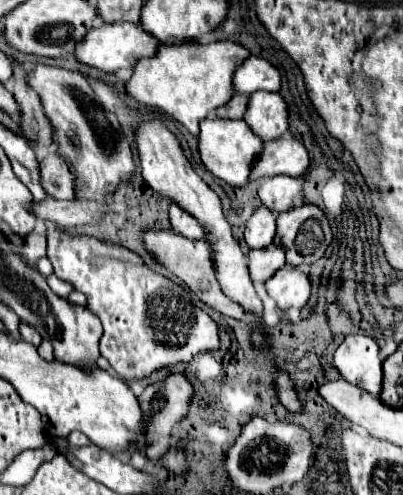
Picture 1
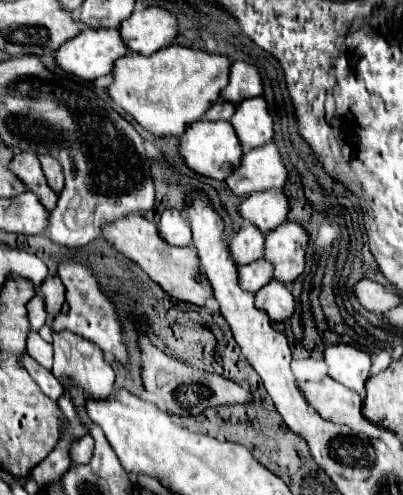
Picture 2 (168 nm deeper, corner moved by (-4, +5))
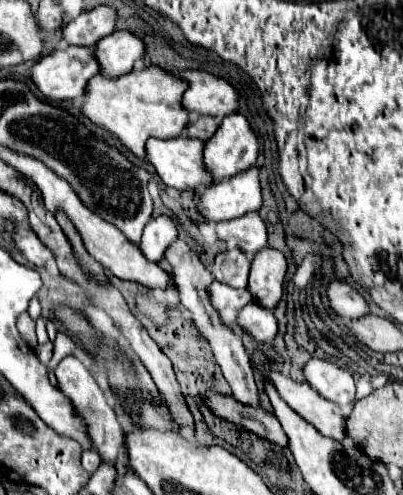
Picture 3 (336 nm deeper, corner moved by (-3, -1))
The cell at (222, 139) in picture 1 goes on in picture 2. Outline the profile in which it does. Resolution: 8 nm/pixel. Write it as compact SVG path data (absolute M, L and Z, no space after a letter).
M198 120L186 126L184 134L178 140L178 152L186 168L214 180L224 180L226 176L230 176L230 172L234 172L234 168L240 164L240 158L242 158L242 146L234 136L234 128L230 126L230 122Z

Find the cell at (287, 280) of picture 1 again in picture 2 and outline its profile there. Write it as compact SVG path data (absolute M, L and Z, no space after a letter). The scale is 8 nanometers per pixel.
M270 280L264 288L260 288L254 296L256 308L262 308L266 316L270 316L272 324L288 322L294 312L294 298L290 292L290 286L278 284L276 280Z

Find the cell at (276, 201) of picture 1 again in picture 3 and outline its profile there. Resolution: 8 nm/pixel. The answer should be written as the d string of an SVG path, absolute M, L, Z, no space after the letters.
M255 210L255 212L243 214L239 218L219 222L217 236L221 240L235 238L237 246L241 246L241 250L245 250L245 254L253 256L255 252L259 252L261 248L267 246L267 224L261 218L261 214Z

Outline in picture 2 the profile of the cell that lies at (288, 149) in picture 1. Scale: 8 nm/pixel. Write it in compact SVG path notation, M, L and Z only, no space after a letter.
M274 144L248 150L242 164L224 180L234 196L248 196L254 190L282 188L286 182L286 168Z

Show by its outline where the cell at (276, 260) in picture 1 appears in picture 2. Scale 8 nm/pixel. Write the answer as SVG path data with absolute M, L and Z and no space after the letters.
M256 260L254 264L242 266L242 270L238 272L238 280L242 284L242 290L256 294L258 288L272 280L272 264L266 260Z

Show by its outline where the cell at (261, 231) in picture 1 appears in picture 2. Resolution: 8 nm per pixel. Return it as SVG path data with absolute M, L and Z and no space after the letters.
M254 224L244 226L236 236L230 238L228 252L230 252L230 258L234 260L236 268L262 258L262 254L264 254L264 236L262 236L262 232Z

